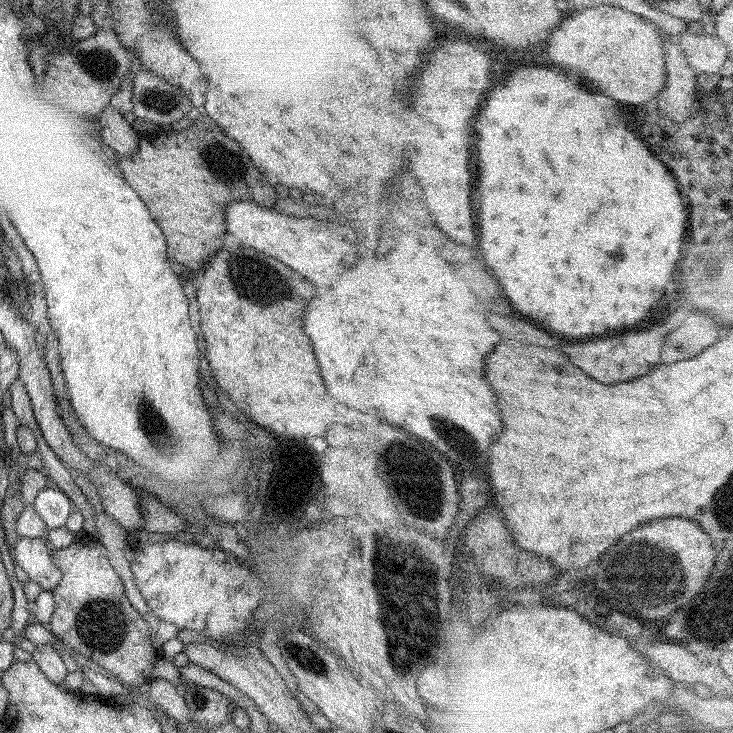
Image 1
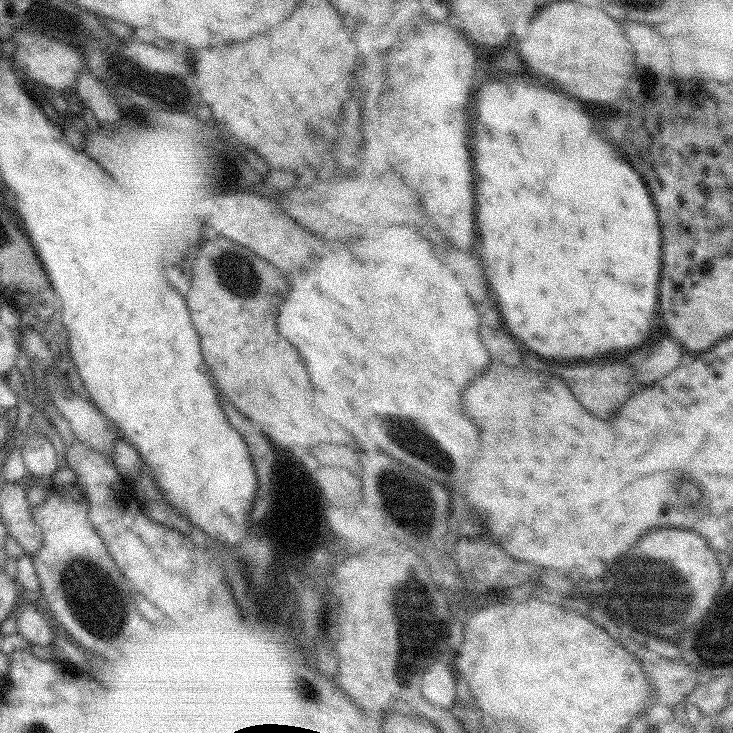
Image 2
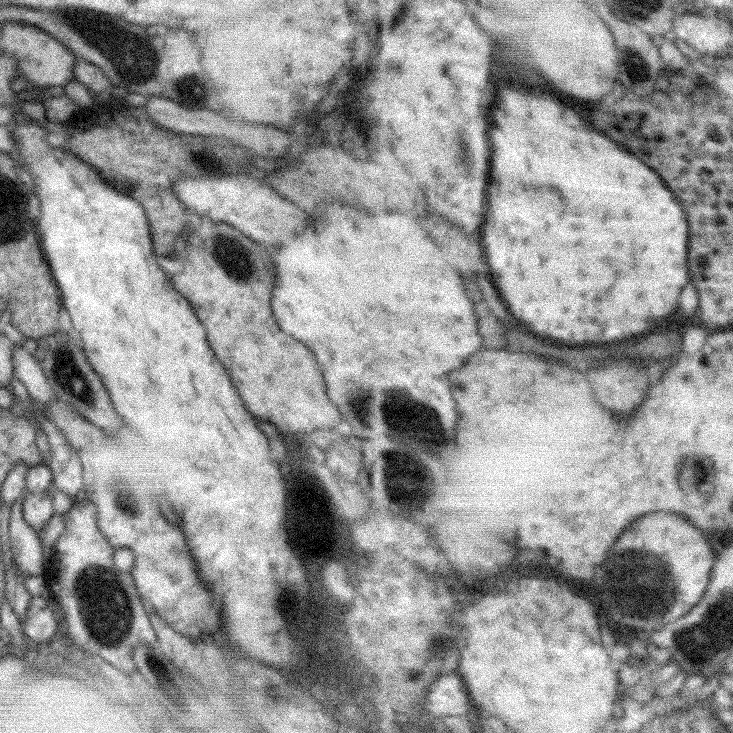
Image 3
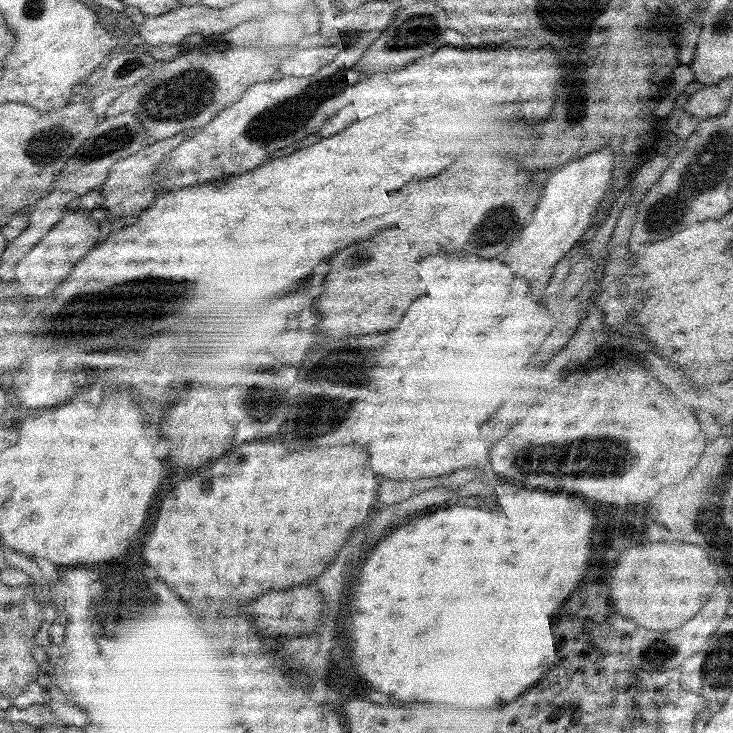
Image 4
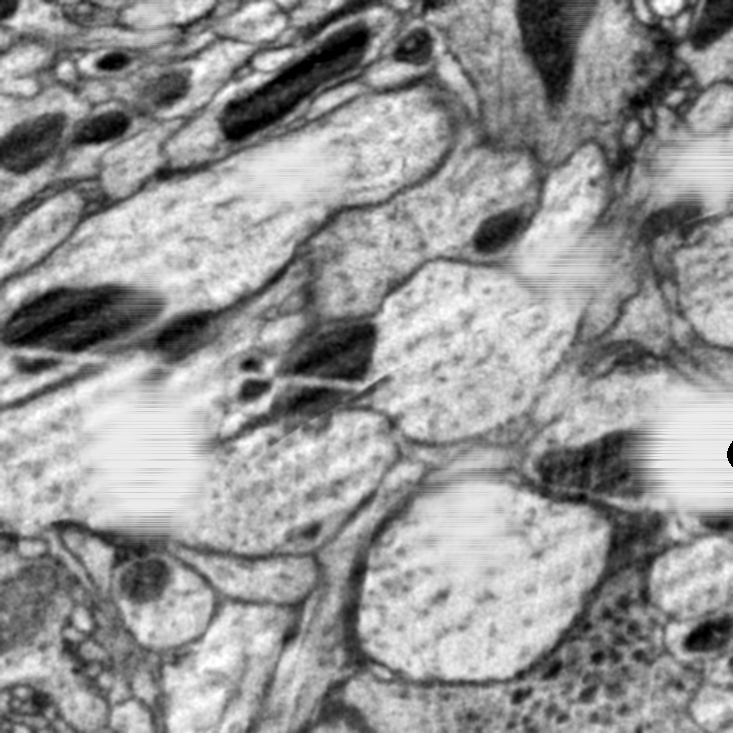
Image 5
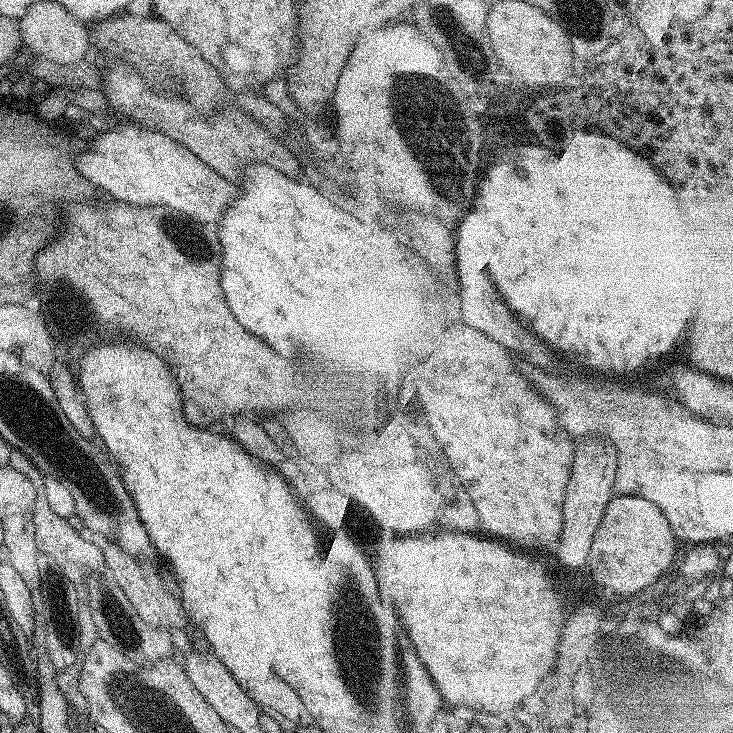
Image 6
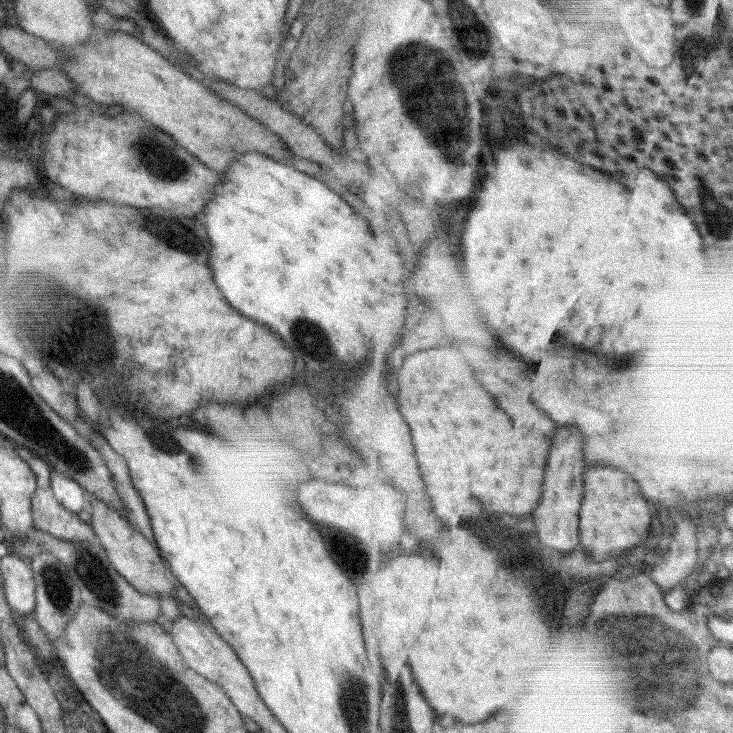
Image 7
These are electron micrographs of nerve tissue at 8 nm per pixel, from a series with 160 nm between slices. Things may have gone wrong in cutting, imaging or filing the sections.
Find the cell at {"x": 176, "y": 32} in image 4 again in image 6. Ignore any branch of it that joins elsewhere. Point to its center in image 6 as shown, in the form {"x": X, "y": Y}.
{"x": 16, "y": 592}

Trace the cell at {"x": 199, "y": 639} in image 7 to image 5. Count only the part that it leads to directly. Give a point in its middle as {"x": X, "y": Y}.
{"x": 39, "y": 231}

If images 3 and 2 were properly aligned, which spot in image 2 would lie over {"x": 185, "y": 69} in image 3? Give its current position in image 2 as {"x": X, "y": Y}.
{"x": 173, "y": 72}

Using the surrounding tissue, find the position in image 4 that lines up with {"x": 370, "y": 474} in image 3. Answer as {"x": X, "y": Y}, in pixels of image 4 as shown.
{"x": 260, "y": 373}

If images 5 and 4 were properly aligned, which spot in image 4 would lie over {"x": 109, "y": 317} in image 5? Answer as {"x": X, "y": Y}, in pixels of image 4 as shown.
{"x": 132, "y": 321}

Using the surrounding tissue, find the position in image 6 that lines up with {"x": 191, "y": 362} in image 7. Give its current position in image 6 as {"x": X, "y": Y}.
{"x": 190, "y": 361}

